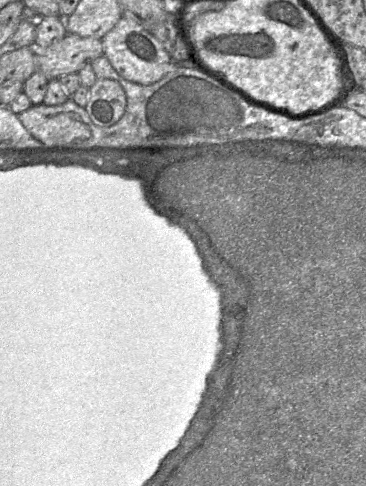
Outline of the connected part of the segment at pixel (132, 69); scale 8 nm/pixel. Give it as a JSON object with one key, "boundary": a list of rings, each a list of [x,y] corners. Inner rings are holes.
{"boundary":[[[121,17],[102,38],[103,55],[124,79],[140,85],[159,81],[173,68],[173,61],[160,41],[133,19]]]}

